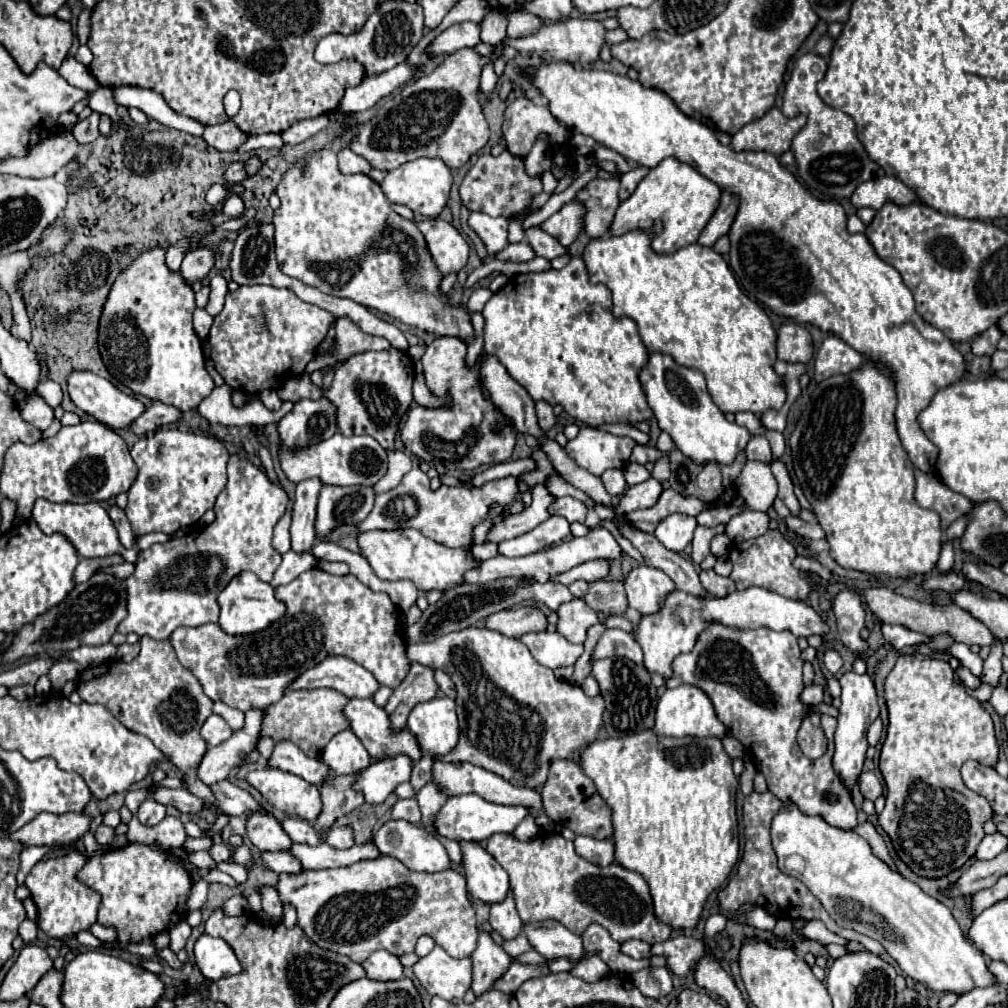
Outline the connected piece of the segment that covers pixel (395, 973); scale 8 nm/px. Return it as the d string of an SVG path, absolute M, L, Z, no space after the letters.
M375 951L365 963L363 963L367 977L375 981L393 981L403 977L403 965L399 957L391 955L389 951Z

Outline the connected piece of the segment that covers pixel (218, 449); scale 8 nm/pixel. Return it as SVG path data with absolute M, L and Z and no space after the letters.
M159 429L151 437L137 439L131 449L131 457L139 467L139 475L131 485L131 489L127 491L129 501L125 507L125 515L137 537L151 531L175 533L181 527L189 527L191 523L197 523L207 509L213 509L217 495L227 485L229 453L223 443L213 437L185 433L179 429Z

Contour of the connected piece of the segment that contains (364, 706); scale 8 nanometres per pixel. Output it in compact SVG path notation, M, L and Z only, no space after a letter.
M350 698L343 707L343 715L351 725L351 731L359 737L359 741L363 743L363 747L369 751L371 757L387 759L387 757L395 757L395 755L407 755L413 761L421 759L421 749L417 745L417 739L407 729L403 729L399 733L391 733L391 723L389 723L387 713L384 708L378 707L372 699Z

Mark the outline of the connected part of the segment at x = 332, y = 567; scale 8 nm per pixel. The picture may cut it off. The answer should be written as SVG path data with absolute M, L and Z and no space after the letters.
M321 561L319 567L327 573L333 573L333 575L347 575L349 573L349 567L345 563L327 563L327 561Z

